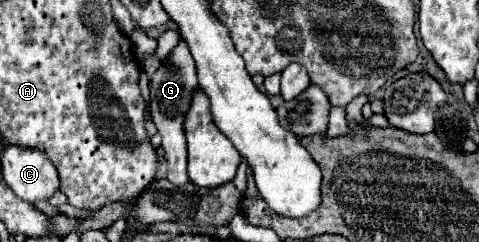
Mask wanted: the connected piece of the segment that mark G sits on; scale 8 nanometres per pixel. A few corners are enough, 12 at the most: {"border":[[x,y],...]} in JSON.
{"border":[[188,45],[150,77],[150,115],[168,181],[184,185],[184,117],[198,89]]}

